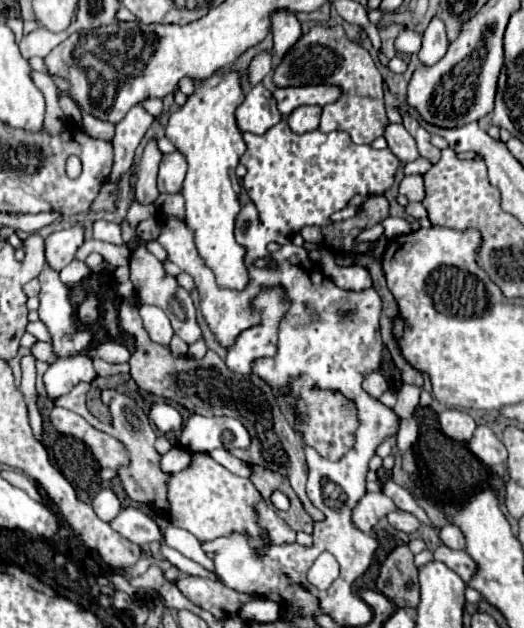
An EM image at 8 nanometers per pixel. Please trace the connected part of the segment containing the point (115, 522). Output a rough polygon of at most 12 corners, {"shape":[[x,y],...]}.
{"shape":[[139,508],[109,524],[137,546],[161,542],[159,526]]}

